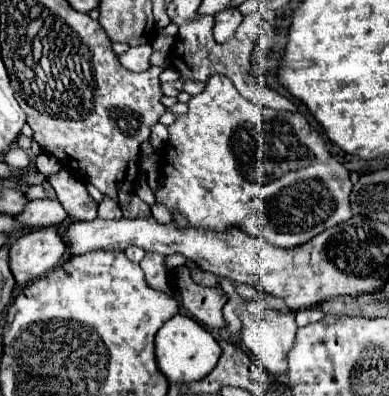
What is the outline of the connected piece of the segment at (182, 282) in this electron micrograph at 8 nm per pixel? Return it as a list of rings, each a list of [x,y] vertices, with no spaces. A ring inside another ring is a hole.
[[[180,266],[174,270],[172,276],[176,284],[176,292],[182,300],[182,306],[202,324],[210,328],[224,328],[224,316],[222,308],[226,304],[226,294],[222,288],[206,288],[192,282],[190,272],[186,266]]]

